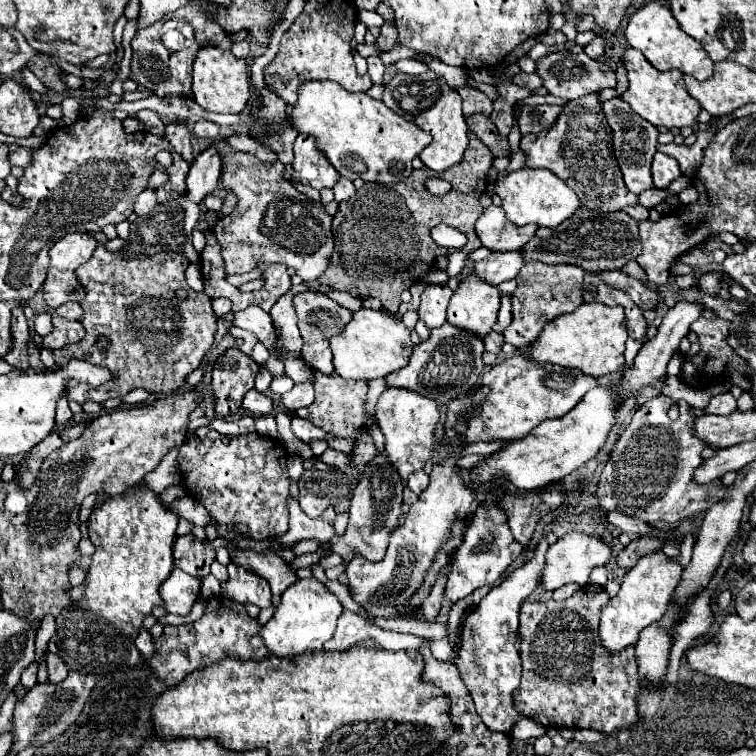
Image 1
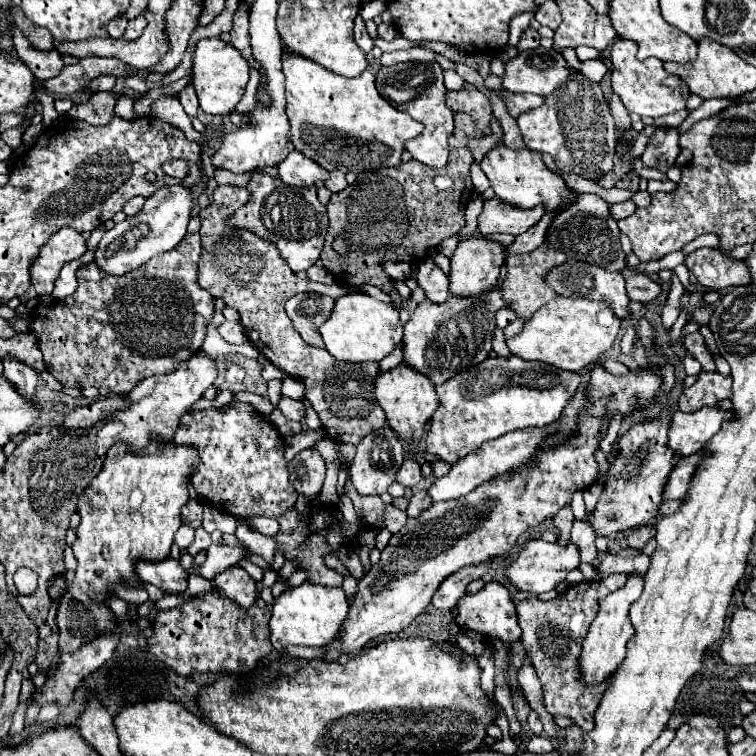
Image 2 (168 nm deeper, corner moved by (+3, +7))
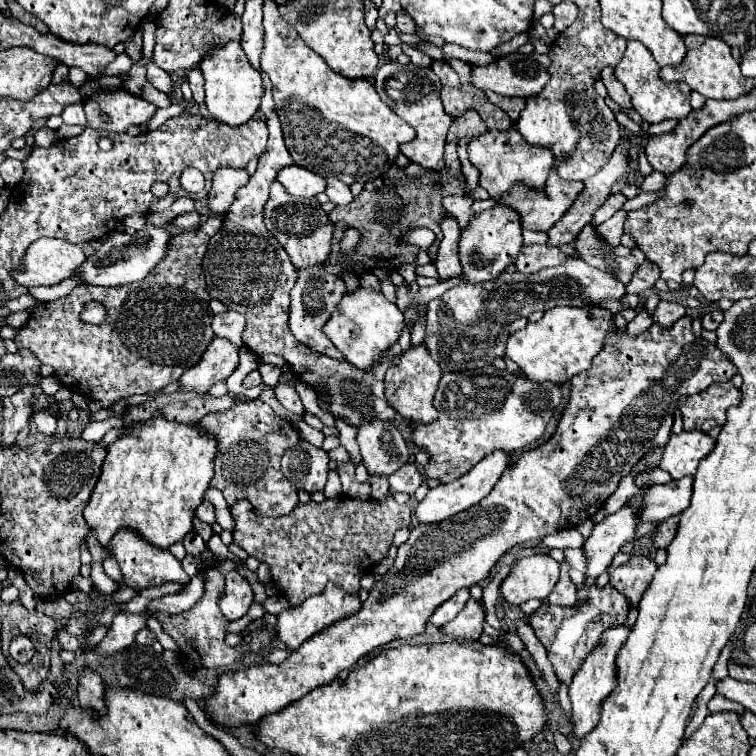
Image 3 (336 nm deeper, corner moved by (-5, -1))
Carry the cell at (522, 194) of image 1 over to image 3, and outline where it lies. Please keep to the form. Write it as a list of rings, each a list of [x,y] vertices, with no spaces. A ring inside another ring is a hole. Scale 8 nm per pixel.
[[[512,127],[510,131],[504,131],[504,133],[488,131],[480,137],[474,137],[468,145],[468,157],[470,157],[470,163],[480,171],[480,185],[494,199],[500,199],[514,185],[524,185],[528,189],[542,193],[546,189],[548,173],[554,165],[552,151],[524,143],[524,137],[516,131],[516,127]]]

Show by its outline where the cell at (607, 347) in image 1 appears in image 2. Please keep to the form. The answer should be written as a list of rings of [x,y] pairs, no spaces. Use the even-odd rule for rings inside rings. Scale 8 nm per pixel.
[[[556,297],[552,303],[540,307],[532,319],[524,323],[524,329],[510,337],[508,349],[512,355],[524,361],[544,361],[552,367],[566,371],[580,371],[598,361],[600,353],[610,351],[620,329],[620,319],[612,315],[608,303],[590,299]]]

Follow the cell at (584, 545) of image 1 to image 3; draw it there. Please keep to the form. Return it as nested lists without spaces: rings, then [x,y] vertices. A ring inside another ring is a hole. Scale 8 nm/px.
[[[548,553],[520,559],[502,581],[500,591],[508,603],[522,605],[528,599],[546,599],[560,575],[560,563]]]

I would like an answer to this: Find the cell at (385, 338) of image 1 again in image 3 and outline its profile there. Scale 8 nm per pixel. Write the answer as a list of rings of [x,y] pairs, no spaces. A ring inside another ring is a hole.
[[[356,289],[346,293],[338,303],[336,311],[324,325],[324,333],[336,345],[336,349],[344,355],[344,359],[358,369],[370,369],[380,359],[384,351],[388,351],[400,337],[404,329],[404,315],[402,311],[390,303],[382,293],[372,289]]]

